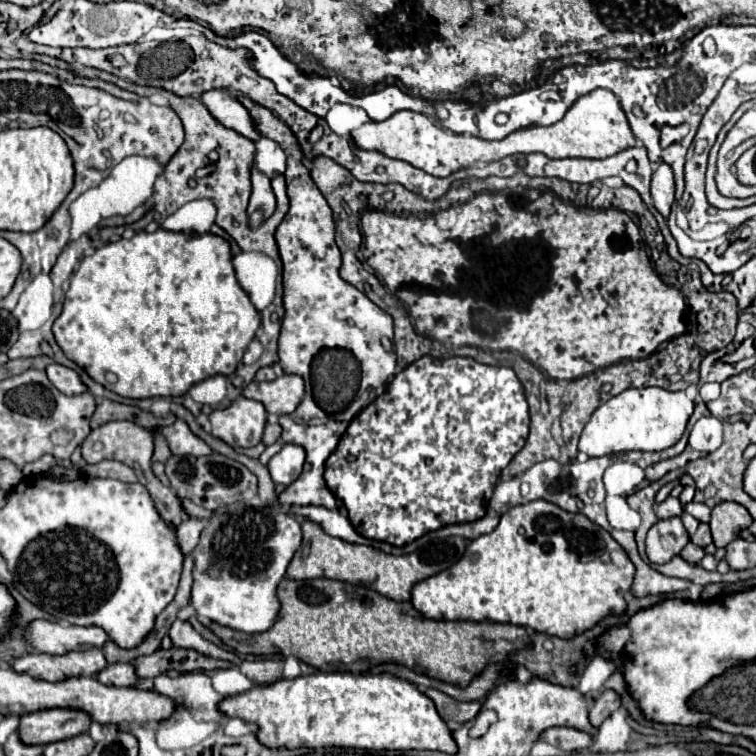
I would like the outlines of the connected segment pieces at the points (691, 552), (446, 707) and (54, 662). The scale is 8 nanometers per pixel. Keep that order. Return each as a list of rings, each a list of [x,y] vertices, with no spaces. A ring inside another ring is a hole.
[[[687,543],[687,545],[683,547],[683,551],[681,551],[681,557],[683,557],[687,563],[699,563],[699,561],[703,559],[703,555],[705,555],[705,551],[703,551],[699,545],[695,545],[695,543]]]
[[[427,689],[425,693],[427,693],[427,697],[431,697],[431,701],[437,707],[437,713],[445,721],[465,723],[465,721],[471,721],[481,709],[481,703],[461,703],[461,701],[455,701],[455,699],[447,699],[447,695],[439,693],[437,689]]]
[[[81,647],[79,651],[67,651],[65,655],[25,653],[13,661],[17,673],[29,673],[47,681],[61,681],[71,675],[95,675],[107,665],[103,649]]]

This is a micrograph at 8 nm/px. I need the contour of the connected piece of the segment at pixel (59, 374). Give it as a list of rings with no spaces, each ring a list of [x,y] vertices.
[[[53,363],[53,365],[49,365],[45,371],[47,371],[49,381],[51,381],[61,393],[65,393],[65,395],[79,395],[79,393],[87,391],[87,387],[83,385],[81,377],[79,377],[73,369],[67,369],[67,367],[63,367],[63,365]]]

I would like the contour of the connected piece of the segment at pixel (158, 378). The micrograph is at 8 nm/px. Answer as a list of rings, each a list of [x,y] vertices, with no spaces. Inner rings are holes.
[[[157,229],[153,233],[147,231],[139,231],[135,233],[131,239],[119,239],[115,243],[107,243],[101,249],[97,249],[93,255],[83,257],[79,267],[75,269],[73,277],[71,277],[71,287],[65,293],[65,303],[63,303],[63,313],[55,319],[53,323],[53,335],[59,343],[59,347],[63,349],[63,353],[75,361],[79,367],[83,367],[89,377],[93,377],[97,383],[105,385],[107,389],[115,391],[121,397],[129,397],[129,399],[143,399],[143,397],[179,397],[183,393],[189,391],[191,385],[213,377],[213,375],[231,375],[247,345],[251,343],[251,339],[255,337],[259,325],[261,325],[261,315],[259,311],[253,307],[253,303],[249,301],[249,295],[241,289],[241,285],[235,279],[235,271],[233,271],[233,263],[231,263],[233,255],[231,255],[231,245],[229,241],[225,241],[219,235],[213,233],[203,233],[203,235],[187,235],[187,233],[175,233],[175,231],[167,231],[167,229]],[[111,371],[117,375],[117,383],[107,383],[105,381],[105,373]]]

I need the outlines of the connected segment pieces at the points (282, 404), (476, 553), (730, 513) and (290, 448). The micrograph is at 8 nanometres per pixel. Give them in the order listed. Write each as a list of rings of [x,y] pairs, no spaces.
[[[281,375],[273,381],[251,381],[243,395],[257,399],[265,405],[267,413],[285,415],[293,413],[305,395],[305,383],[299,375]]]
[[[531,501],[509,507],[497,529],[477,537],[465,551],[463,559],[449,569],[423,579],[413,587],[413,607],[427,619],[435,621],[495,621],[529,627],[547,635],[571,639],[595,627],[609,613],[623,615],[627,611],[625,593],[631,589],[635,565],[625,555],[625,563],[615,563],[613,555],[625,555],[623,547],[609,531],[589,521],[583,513],[569,513],[549,501]]]
[[[723,501],[723,503],[715,505],[711,511],[711,521],[709,521],[715,547],[727,547],[751,523],[753,523],[753,519],[751,519],[749,511],[739,503]]]
[[[285,443],[281,451],[269,459],[267,469],[273,483],[287,487],[301,475],[303,463],[305,463],[305,449],[295,443]]]

